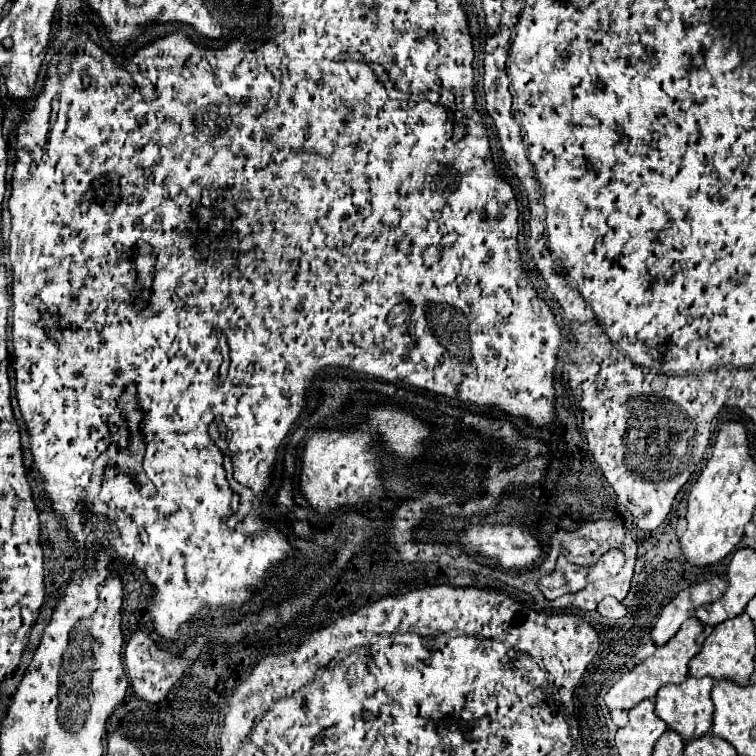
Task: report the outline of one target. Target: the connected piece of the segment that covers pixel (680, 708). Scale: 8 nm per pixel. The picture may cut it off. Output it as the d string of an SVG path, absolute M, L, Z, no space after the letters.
M686 677L684 683L668 683L664 685L656 695L656 715L676 733L682 735L684 741L696 739L700 735L706 735L712 727L712 713L714 705L710 699L710 691L714 687L712 677Z

